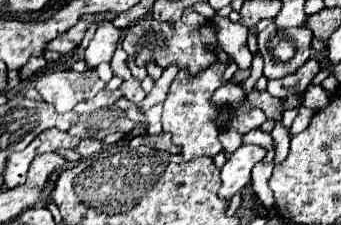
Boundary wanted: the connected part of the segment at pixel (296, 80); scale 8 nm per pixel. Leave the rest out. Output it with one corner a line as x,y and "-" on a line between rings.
311,58
309,62
305,62
305,66
301,66
301,70
297,70
297,74
281,78
281,80
271,80
267,86
267,92
275,98
289,98
295,94
303,94
307,90
307,86
311,84
313,76
319,72
319,62
315,58

